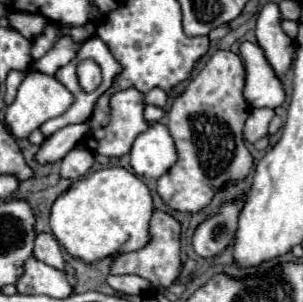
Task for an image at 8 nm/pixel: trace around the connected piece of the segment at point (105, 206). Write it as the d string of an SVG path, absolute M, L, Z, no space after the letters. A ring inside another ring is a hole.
M109 167L77 179L61 193L51 207L49 227L71 257L95 263L115 253L129 253L145 247L151 213L153 201L147 185L123 167Z

